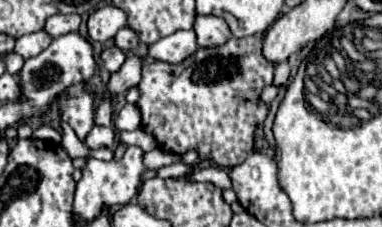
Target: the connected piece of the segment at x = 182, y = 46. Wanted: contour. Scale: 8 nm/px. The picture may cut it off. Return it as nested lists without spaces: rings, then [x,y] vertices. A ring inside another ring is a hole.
[[[175,31],[155,43],[149,45],[149,55],[157,61],[167,61],[167,63],[181,63],[189,53],[195,53],[197,41],[195,33],[189,31]]]

